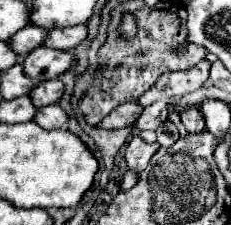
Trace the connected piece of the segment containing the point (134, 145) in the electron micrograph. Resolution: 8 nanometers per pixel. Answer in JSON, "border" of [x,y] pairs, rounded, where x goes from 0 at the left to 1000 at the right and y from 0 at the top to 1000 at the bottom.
{"border":[[[576,609],[567,636],[550,644],[550,671],[541,671],[541,707],[550,707],[558,751],[584,751],[593,769],[619,760],[680,662],[688,662],[680,636],[628,636],[610,609]]]}

